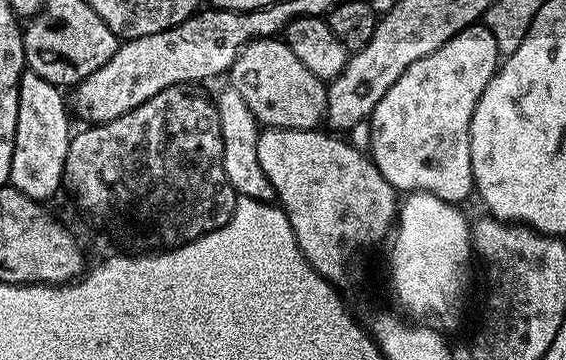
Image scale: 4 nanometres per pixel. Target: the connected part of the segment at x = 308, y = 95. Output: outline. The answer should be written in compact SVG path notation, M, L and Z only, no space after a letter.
M262 37L256 41L251 41L239 54L229 71L230 88L245 99L245 107L253 111L255 120L260 126L272 129L315 129L318 121L324 120L327 112L327 85L297 55L293 55L291 48L287 46L286 40L275 37Z

